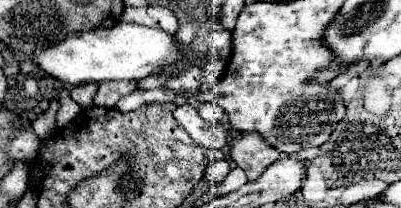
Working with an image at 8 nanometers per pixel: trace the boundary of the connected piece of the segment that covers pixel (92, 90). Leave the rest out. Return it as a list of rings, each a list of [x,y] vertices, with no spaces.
[[[86,83],[86,85],[76,85],[70,93],[72,93],[72,99],[80,105],[80,107],[92,107],[94,105],[94,95],[98,91],[98,85],[96,83]]]

